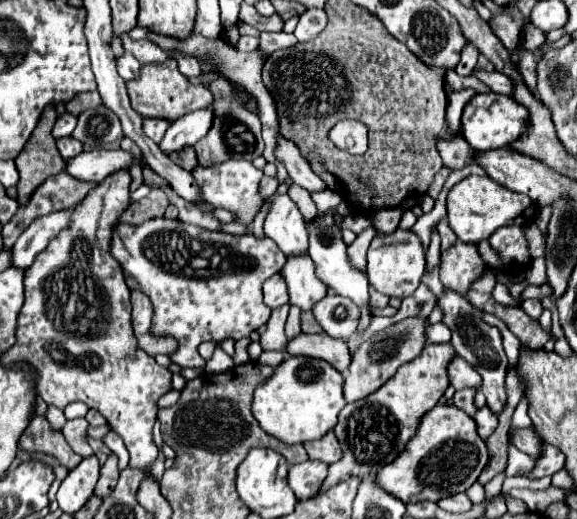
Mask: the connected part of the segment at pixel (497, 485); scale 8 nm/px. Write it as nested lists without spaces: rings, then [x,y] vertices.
[[[497,475],[493,481],[489,481],[489,483],[485,485],[485,497],[487,497],[487,499],[491,499],[491,497],[495,497],[495,495],[501,493],[503,479],[505,479],[505,475]]]

